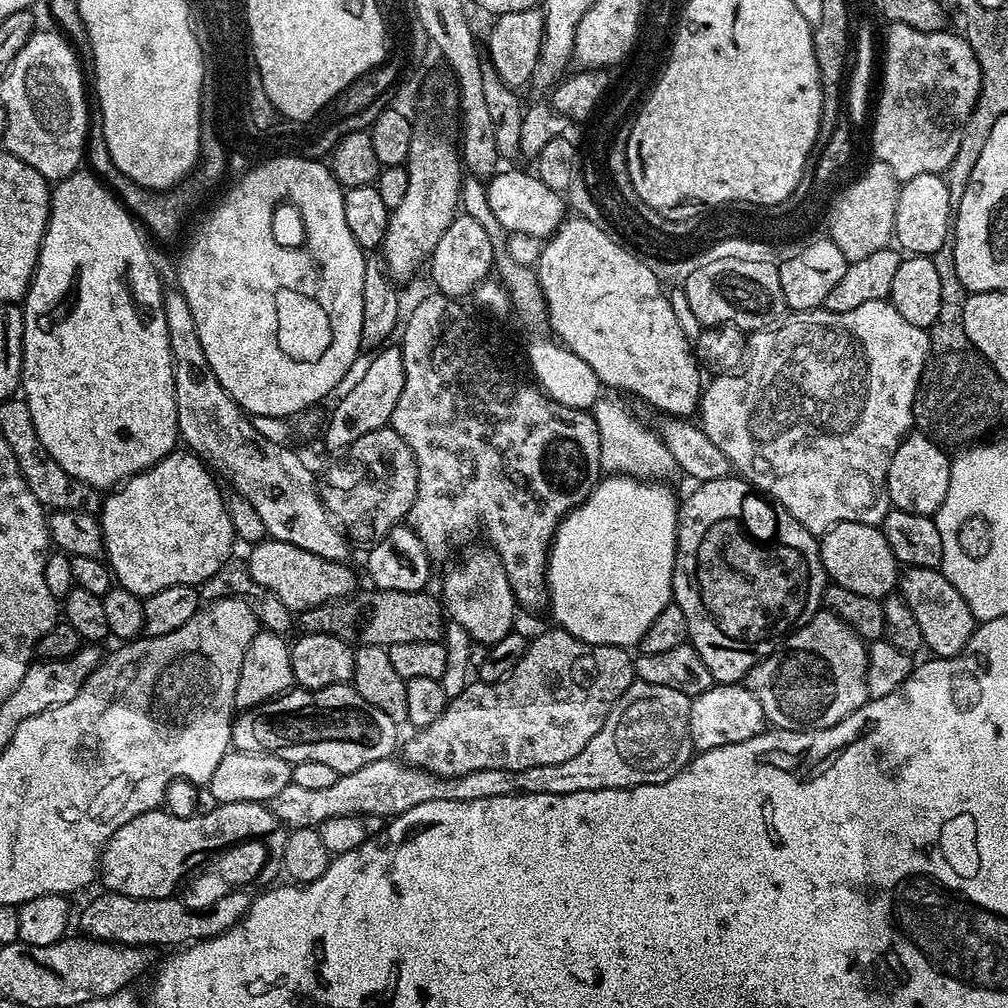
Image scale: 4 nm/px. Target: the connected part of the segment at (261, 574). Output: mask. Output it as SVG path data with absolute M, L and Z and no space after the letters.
M265 538L251 545L247 551L246 563L250 578L254 578L258 586L266 586L270 594L282 598L284 605L292 609L293 613L299 614L331 600L343 600L357 591L356 576L347 568L347 563L310 554L310 550L302 550L302 546Z

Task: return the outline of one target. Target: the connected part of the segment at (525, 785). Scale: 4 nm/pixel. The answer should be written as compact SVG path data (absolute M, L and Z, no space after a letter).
M633 682L610 710L602 730L586 742L586 750L554 766L530 766L526 770L474 770L461 776L436 776L400 758L370 762L362 770L337 775L329 788L309 790L291 783L270 801L272 812L289 829L319 828L326 818L362 814L391 818L401 816L422 802L477 800L526 794L574 794L582 790L633 788L643 784L664 784L681 772L694 755L690 738L692 701L670 686Z

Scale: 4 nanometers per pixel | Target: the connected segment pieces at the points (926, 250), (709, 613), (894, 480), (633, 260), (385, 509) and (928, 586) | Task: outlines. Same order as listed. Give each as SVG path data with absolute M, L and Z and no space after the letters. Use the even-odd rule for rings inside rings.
M918 174L918 178L910 178L901 183L900 197L897 200L894 240L905 253L914 256L936 254L944 243L944 247L949 243L950 229L953 224L954 207L943 175Z
M729 474L716 481L697 483L696 489L684 500L684 505L678 508L678 523L676 526L676 565L672 575L672 595L674 602L686 614L686 622L690 622L688 639L692 647L698 650L702 662L710 670L713 681L717 684L739 684L747 677L749 670L760 660L765 660L770 654L792 635L796 629L806 626L821 611L824 602L826 575L820 557L820 545L817 537L812 535L802 522L798 522L778 501L771 496L759 492L753 484L736 474Z
M916 430L904 437L894 450L888 467L888 498L893 509L935 517L946 498L951 469L950 456L923 432Z
M576 214L572 217L565 219L564 223L560 225L554 235L549 236L547 240L543 241L542 247L544 248L540 252L540 261L535 262L534 269L537 274L538 282L541 284L542 294L545 298L545 306L547 308L547 327L552 327L551 335L555 337L559 343L564 347L570 349L574 354L578 354L578 358L582 358L582 362L586 362L586 366L590 366L590 370L594 370L594 374L598 374L601 385L607 386L608 384L612 388L621 388L624 392L633 392L636 396L641 396L648 404L653 404L656 408L661 408L662 411L668 412L669 417L688 418L693 415L700 407L700 397L702 395L702 380L700 384L700 376L702 377L702 369L696 362L695 351L690 350L690 336L684 333L684 328L680 325L680 316L676 313L674 305L668 301L666 293L660 289L660 280L657 270L650 270L645 263L640 261L639 256L632 251L631 248L624 247L615 236L606 234L606 230L602 230L596 223L589 220L587 216L583 214ZM564 268L564 284L558 282L558 286L564 286L564 292L560 288L560 292L552 290L552 286L556 286L552 282L552 276L548 278L546 274L542 276L542 272L552 272L552 270L560 270L562 272Z
M385 426L370 434L362 434L362 438L358 438L358 442L350 445L337 460L340 461L329 466L328 473L322 476L318 484L320 500L328 509L328 515L334 518L335 523L353 541L375 542L382 539L391 528L397 527L407 517L410 506L416 497L418 470L410 446L406 446L402 434L398 434L390 426Z
M905 567L898 581L899 595L904 597L906 606L914 610L914 618L922 629L924 648L933 657L957 656L968 645L968 639L978 627L978 621L973 616L970 606L954 590L954 586L946 579L943 572L936 568Z

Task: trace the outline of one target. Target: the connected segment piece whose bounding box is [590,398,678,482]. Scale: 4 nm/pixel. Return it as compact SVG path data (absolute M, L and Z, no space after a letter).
M601 398L590 409L594 422L598 426L598 438L600 439L600 466L605 473L619 474L622 476L635 476L643 482L668 482L672 475L677 475L678 467L672 454L663 439L659 435L647 436L644 428L628 413L624 404L616 400Z

